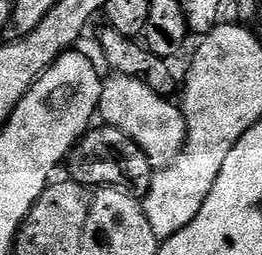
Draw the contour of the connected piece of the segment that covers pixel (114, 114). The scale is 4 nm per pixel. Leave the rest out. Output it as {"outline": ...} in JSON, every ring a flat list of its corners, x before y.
{"outline":[[112,74,110,78,104,82,99,102,98,114,101,119,103,115,102,122,106,126,121,129,121,133,137,141,156,168,166,167,179,156,183,142,187,140,187,121,182,110,140,79,117,74]]}

